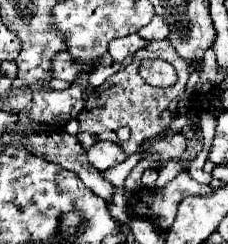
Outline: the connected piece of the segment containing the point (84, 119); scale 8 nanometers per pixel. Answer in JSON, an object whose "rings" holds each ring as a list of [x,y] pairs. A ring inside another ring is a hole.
{"rings":[[[168,39],[150,41],[148,47],[134,53],[134,59],[126,69],[108,77],[100,87],[96,87],[90,93],[90,97],[86,99],[86,109],[82,109],[82,113],[78,115],[78,121],[80,121],[78,139],[82,139],[82,145],[86,145],[88,149],[96,141],[108,139],[108,141],[118,143],[126,157],[134,155],[138,151],[138,145],[140,145],[142,139],[150,139],[154,135],[160,135],[164,131],[164,127],[178,115],[178,103],[180,103],[180,97],[184,95],[186,81],[188,81],[188,63],[182,61],[182,57],[176,53],[172,43]],[[144,59],[164,59],[164,61],[168,61],[178,73],[178,83],[170,89],[142,85],[142,77],[140,77],[138,69],[140,69],[140,63]],[[120,127],[128,127],[132,131],[128,141],[118,141],[116,131]]]}

